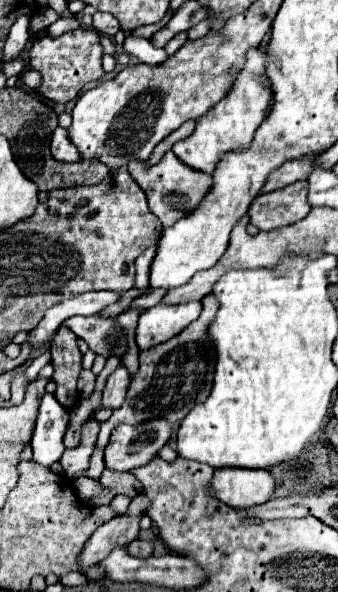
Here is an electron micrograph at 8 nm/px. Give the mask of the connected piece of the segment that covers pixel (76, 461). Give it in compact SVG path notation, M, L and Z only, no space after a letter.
M89 418L83 426L81 444L73 450L65 450L65 454L61 458L61 466L65 470L65 476L69 476L71 480L85 476L85 472L89 468L89 458L95 450L97 434L99 434L99 422L95 422L95 418Z

